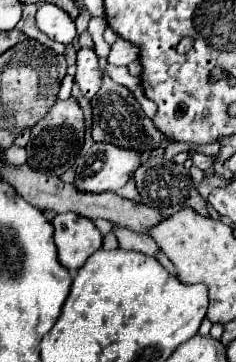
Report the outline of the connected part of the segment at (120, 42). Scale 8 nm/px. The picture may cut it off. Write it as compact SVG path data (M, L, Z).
M118 37L116 43L110 49L110 55L108 55L107 61L110 65L128 65L132 61L138 61L136 45Z

